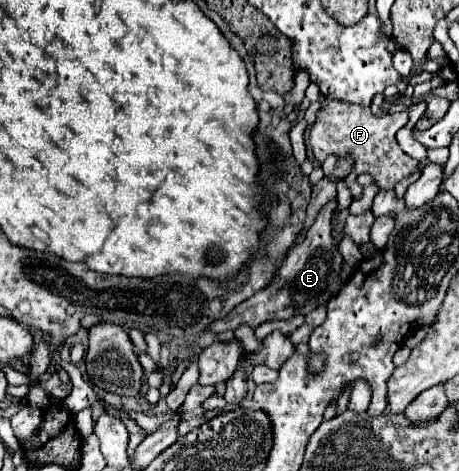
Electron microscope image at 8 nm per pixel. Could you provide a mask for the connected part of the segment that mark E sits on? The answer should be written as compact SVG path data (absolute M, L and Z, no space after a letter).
M331 201L327 207L321 209L313 227L307 231L305 241L289 251L283 265L279 267L279 277L275 277L275 281L271 281L271 285L267 289L259 289L253 297L239 303L229 313L231 321L229 319L213 321L211 329L207 329L207 331L217 335L217 333L223 333L225 329L233 331L241 323L247 323L255 329L257 325L261 325L263 321L269 321L269 319L291 319L295 315L307 315L309 311L313 311L319 305L325 305L333 295L337 295L339 289L343 287L343 281L341 281L343 255L339 253L339 249L335 247L333 237L331 237L333 209L335 209L335 201Z

